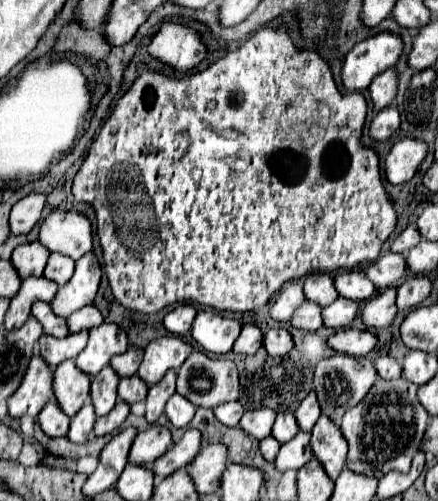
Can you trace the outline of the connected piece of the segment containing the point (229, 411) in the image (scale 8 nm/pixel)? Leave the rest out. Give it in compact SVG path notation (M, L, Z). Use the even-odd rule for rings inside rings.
M238 401L236 403L222 403L220 407L214 407L214 417L218 419L218 423L222 423L226 427L238 427L242 413L244 413L244 409Z

